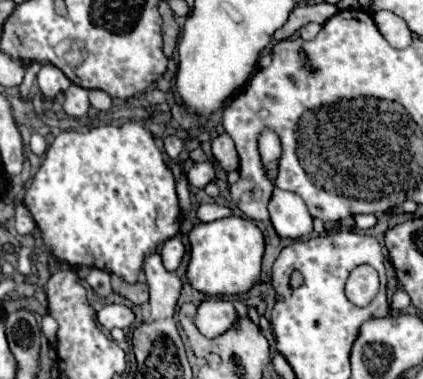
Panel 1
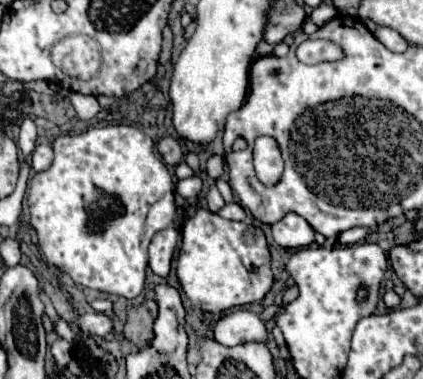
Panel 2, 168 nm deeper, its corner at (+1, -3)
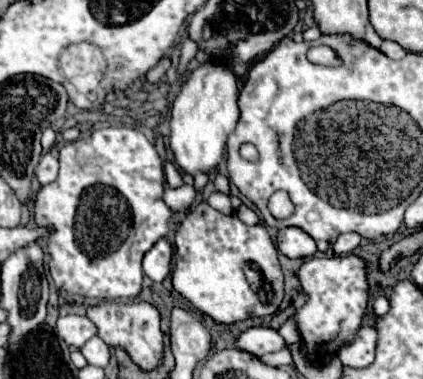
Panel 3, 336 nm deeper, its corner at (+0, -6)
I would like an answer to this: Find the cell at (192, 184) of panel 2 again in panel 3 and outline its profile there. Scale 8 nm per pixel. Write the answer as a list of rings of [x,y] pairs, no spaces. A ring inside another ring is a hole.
[[[180,186],[180,188],[166,188],[164,192],[164,202],[174,210],[174,212],[184,212],[188,210],[196,200],[196,190],[194,186]]]

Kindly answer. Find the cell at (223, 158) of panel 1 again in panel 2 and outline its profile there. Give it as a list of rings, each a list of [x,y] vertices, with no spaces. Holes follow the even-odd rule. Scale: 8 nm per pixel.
[[[211,155],[209,161],[207,161],[207,173],[209,173],[209,177],[213,177],[213,179],[221,177],[223,175],[223,165],[225,165],[225,159],[223,157]]]

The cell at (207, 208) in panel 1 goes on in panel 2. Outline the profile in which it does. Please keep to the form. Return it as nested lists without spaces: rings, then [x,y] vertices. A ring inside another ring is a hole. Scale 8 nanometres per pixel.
[[[237,203],[225,205],[225,207],[219,211],[219,215],[225,217],[225,219],[233,219],[233,221],[245,221],[245,219],[247,219],[245,209],[243,209],[241,205],[237,205]]]

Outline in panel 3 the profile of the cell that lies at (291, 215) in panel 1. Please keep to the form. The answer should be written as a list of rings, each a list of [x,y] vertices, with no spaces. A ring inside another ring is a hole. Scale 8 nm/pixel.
[[[302,228],[278,230],[278,250],[288,258],[310,258],[316,254],[316,242]]]

